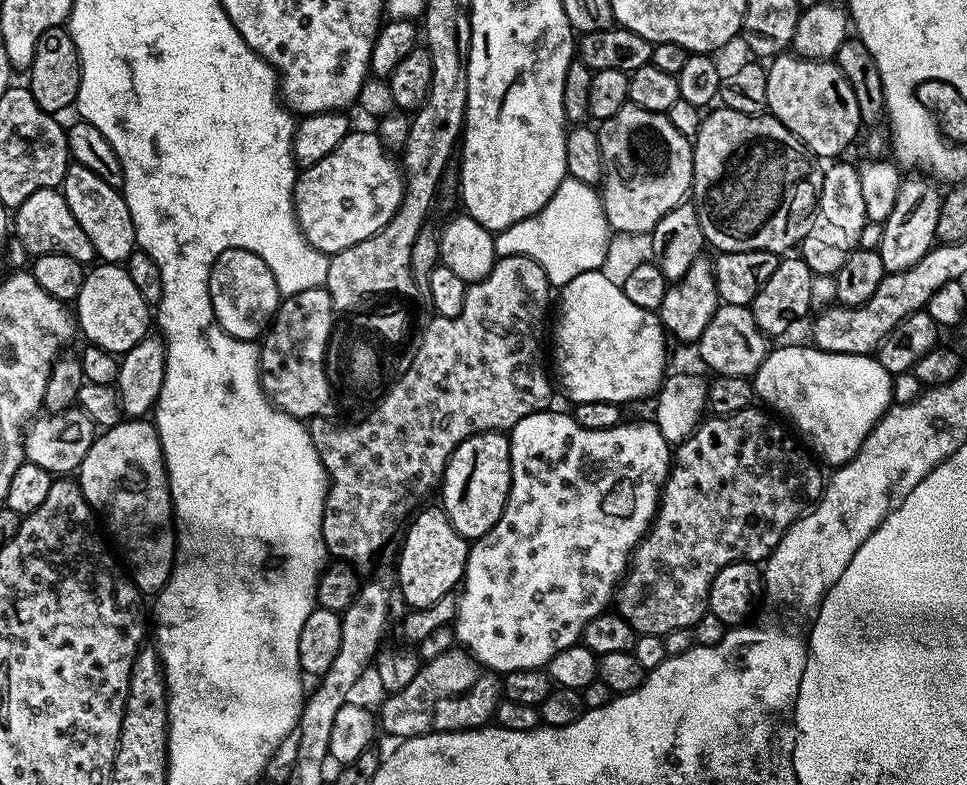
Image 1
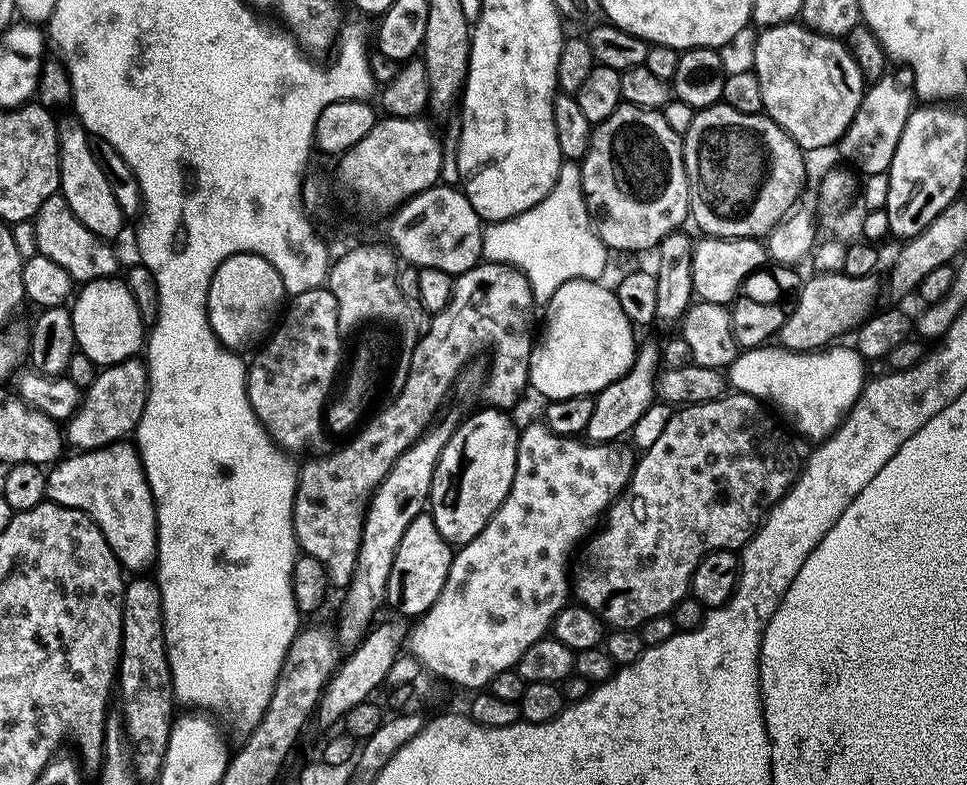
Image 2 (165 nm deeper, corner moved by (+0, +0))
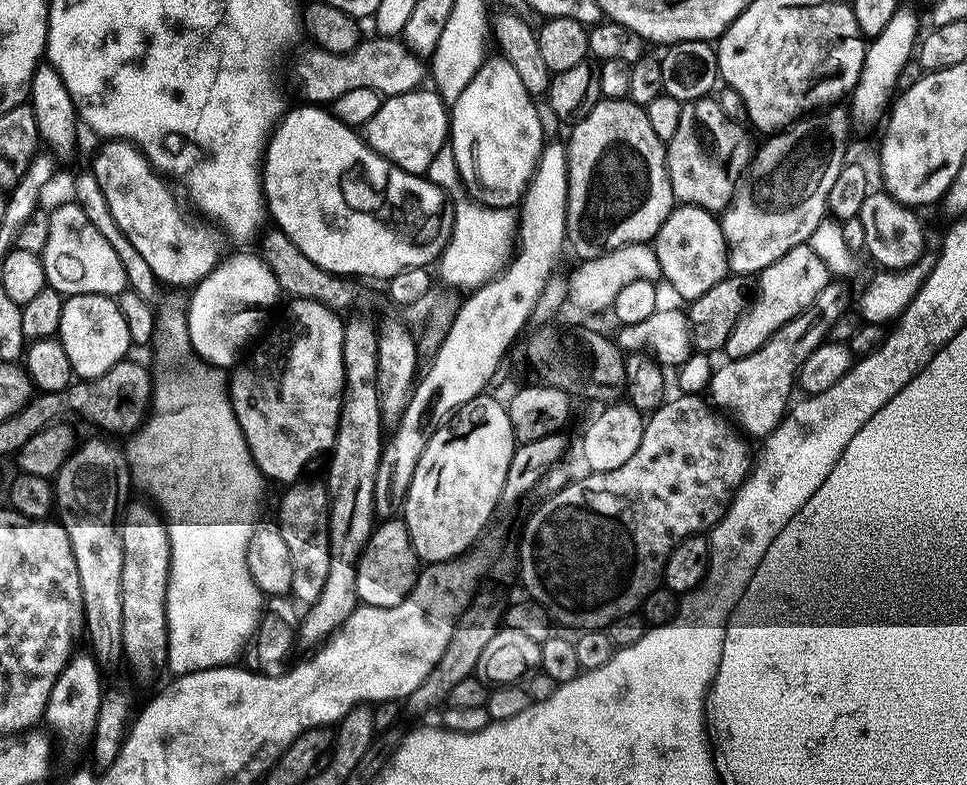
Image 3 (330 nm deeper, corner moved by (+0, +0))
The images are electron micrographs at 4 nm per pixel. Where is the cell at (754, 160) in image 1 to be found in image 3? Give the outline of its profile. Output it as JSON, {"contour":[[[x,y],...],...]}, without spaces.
{"contour":[[[705,98],[682,103],[678,131],[674,138],[666,141],[672,195],[680,204],[692,204],[720,214],[736,199],[736,183],[743,172],[745,175],[754,156],[754,143],[748,137],[749,129],[744,127],[741,121],[728,117],[719,99]]]}

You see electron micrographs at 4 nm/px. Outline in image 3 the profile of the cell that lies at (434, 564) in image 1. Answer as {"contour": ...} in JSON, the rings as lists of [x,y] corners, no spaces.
{"contour":[[[403,519],[388,520],[385,524],[377,523],[372,530],[372,537],[368,539],[368,545],[360,553],[360,560],[356,563],[356,589],[360,595],[359,603],[370,608],[389,608],[398,606],[416,585],[418,575],[418,557],[414,546],[410,542],[408,528]]]}

